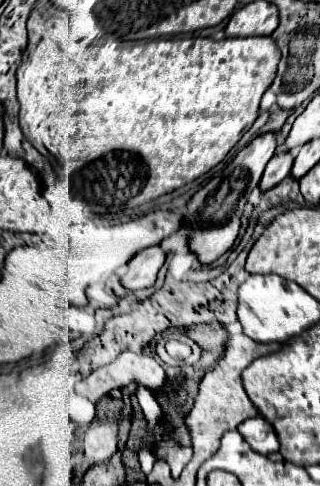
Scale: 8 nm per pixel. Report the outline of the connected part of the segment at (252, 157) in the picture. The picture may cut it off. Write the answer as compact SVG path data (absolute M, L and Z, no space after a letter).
M274 133L258 135L250 145L246 145L234 157L232 163L226 165L222 175L218 175L212 181L208 181L186 203L182 227L188 229L186 239L190 243L190 251L198 257L198 261L202 265L214 263L216 259L220 259L224 253L228 253L234 247L234 243L238 239L238 233L240 233L240 225L242 225L244 205L246 205L246 199L248 199L246 193L250 193L258 185L266 163L274 155L274 149L276 149Z

